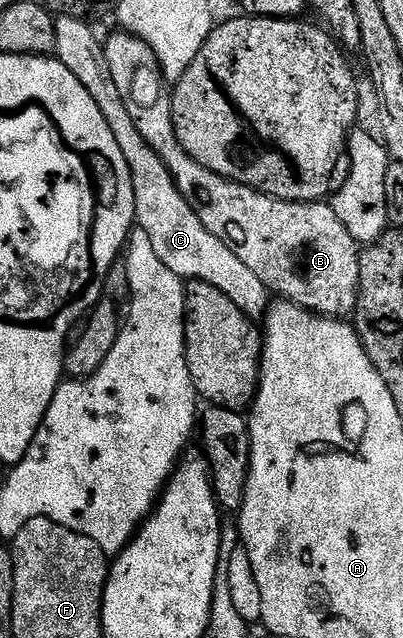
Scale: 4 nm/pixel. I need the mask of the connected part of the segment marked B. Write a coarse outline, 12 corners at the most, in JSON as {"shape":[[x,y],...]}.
{"shape":[[117,30],[111,78],[199,222],[274,297],[357,307],[361,252],[328,203],[199,166],[155,52]]}

